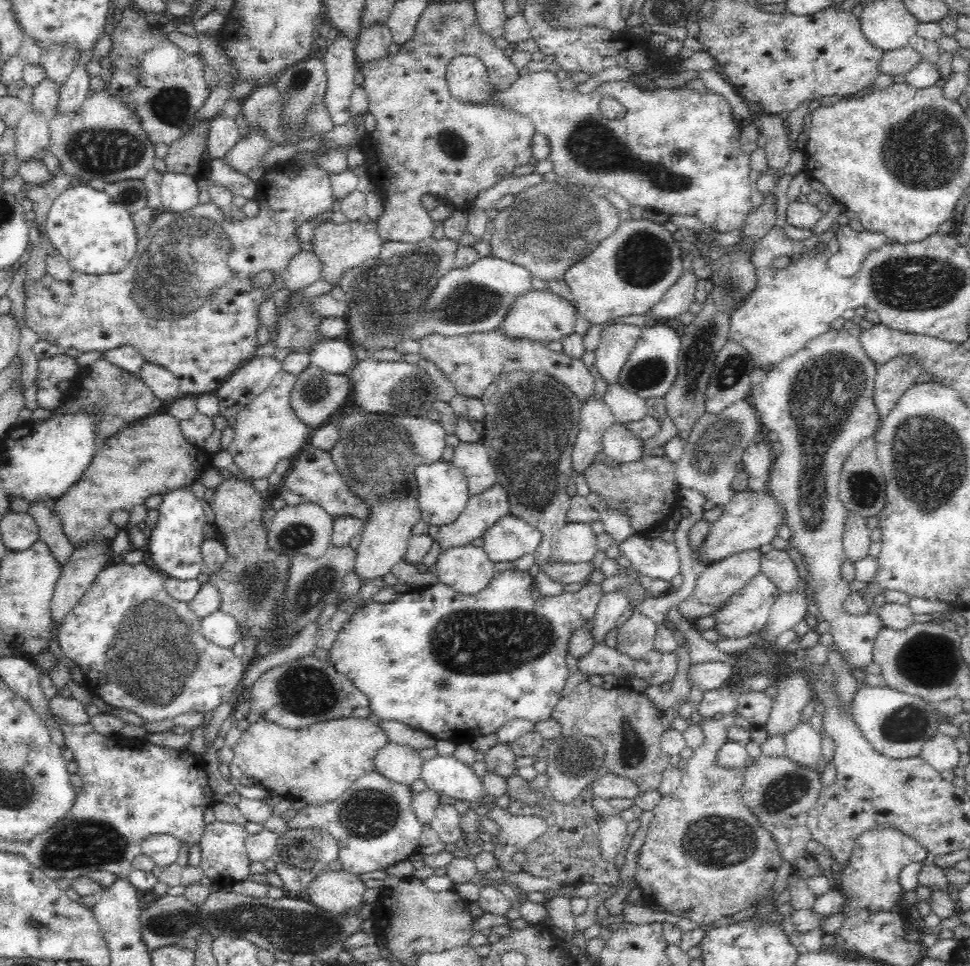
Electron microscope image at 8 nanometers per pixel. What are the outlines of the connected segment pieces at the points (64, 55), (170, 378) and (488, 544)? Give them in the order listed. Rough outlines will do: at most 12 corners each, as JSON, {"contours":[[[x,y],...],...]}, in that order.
{"contours":[[[50,45],[41,50],[46,80],[64,84],[79,63],[72,46]],[[145,361],[138,375],[160,400],[182,396],[179,380]],[[512,513],[482,536],[493,563],[533,555],[542,533]]]}

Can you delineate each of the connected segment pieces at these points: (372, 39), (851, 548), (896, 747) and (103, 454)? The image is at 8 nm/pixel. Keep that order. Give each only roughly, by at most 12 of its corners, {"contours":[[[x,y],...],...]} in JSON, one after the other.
{"contours":[[[386,23],[362,27],[355,59],[385,57],[393,36]],[[847,512],[843,547],[848,561],[866,558],[870,532],[866,518]],[[860,683],[851,712],[876,752],[919,756],[940,732],[935,705]],[[166,411],[98,445],[49,503],[74,548],[115,511],[191,486],[212,456]]]}

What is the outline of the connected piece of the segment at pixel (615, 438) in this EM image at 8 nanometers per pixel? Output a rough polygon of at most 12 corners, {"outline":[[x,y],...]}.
{"outline":[[624,423],[601,438],[602,453],[618,463],[643,458],[644,440]]}

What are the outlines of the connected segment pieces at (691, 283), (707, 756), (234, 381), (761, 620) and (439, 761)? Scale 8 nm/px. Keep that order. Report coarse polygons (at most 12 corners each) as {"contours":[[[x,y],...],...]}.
{"contours":[[[690,269],[645,313],[659,322],[690,308],[698,276]],[[734,714],[653,807],[643,905],[706,926],[774,884],[777,842],[717,762]],[[252,356],[214,394],[219,415],[236,417],[282,370]],[[759,573],[712,614],[725,638],[766,626],[780,589]],[[453,756],[424,760],[420,780],[454,800],[486,795],[471,766]]]}

